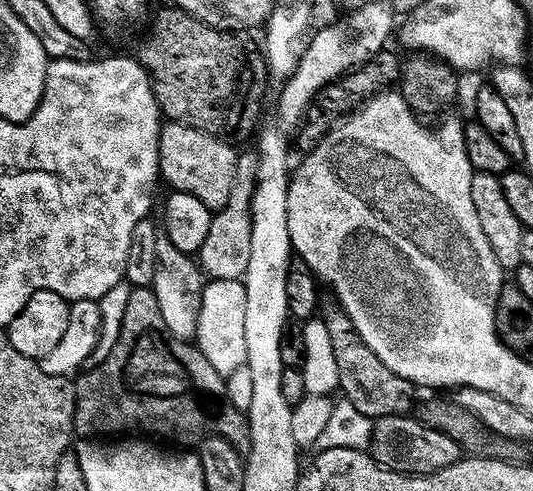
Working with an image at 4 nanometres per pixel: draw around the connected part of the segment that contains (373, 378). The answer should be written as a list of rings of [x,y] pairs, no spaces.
[[[331,304],[326,310],[324,321],[328,328],[328,337],[332,339],[332,353],[336,356],[336,372],[338,373],[338,390],[345,401],[351,402],[364,416],[371,420],[384,416],[409,415],[415,409],[416,387],[407,378],[396,376],[368,344],[356,332],[350,317],[337,305]]]

